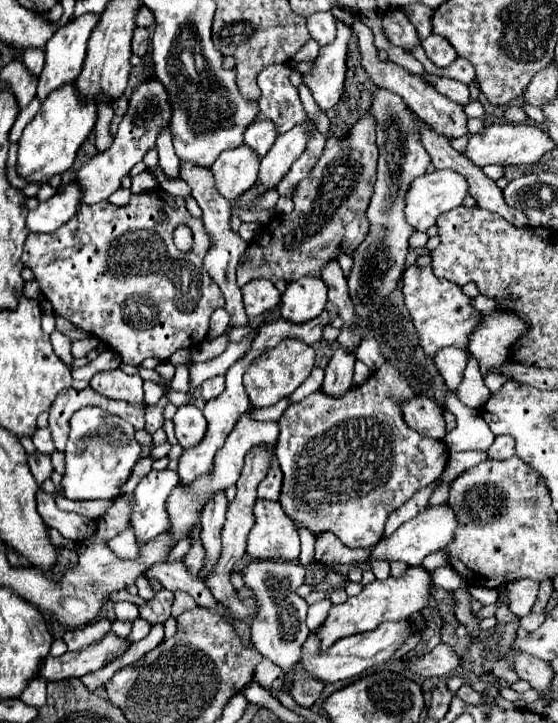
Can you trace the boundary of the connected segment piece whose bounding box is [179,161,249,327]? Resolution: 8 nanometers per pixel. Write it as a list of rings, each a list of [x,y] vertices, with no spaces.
[[[181,161],[179,163],[179,177],[191,187],[191,193],[195,197],[195,201],[199,203],[201,211],[203,211],[203,223],[205,223],[205,229],[209,231],[211,239],[213,239],[213,247],[209,249],[207,257],[203,259],[205,263],[205,269],[209,271],[209,275],[215,279],[215,283],[221,287],[223,295],[225,295],[225,309],[227,313],[231,315],[231,325],[233,327],[241,327],[241,325],[247,325],[249,319],[245,315],[245,309],[243,309],[243,299],[241,299],[241,289],[237,287],[235,283],[235,269],[237,269],[237,263],[239,263],[239,257],[243,255],[243,251],[247,249],[247,243],[231,231],[229,227],[229,217],[231,217],[231,207],[229,207],[229,201],[223,199],[217,189],[213,189],[213,173],[209,173],[207,167],[199,167],[199,165],[191,165],[189,161]]]

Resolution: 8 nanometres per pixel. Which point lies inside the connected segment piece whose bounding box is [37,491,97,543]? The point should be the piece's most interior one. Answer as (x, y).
(73, 526)

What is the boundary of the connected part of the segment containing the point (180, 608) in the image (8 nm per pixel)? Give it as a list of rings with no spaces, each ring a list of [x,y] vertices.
[[[175,591],[175,601],[173,601],[171,615],[173,615],[173,617],[179,617],[183,611],[189,611],[189,609],[193,609],[193,605],[197,605],[197,603],[193,601],[193,597],[189,597],[189,593]]]

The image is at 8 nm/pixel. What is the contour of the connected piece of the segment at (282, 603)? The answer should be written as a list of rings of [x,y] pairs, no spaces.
[[[249,563],[243,571],[245,585],[255,593],[253,597],[259,603],[259,613],[251,621],[251,641],[253,647],[267,659],[271,659],[283,671],[283,691],[289,693],[295,677],[297,661],[301,659],[301,645],[305,637],[309,637],[309,629],[305,625],[307,603],[295,591],[305,581],[305,569],[295,563]]]

